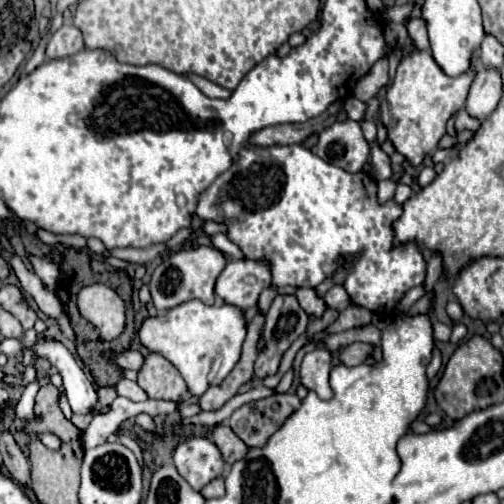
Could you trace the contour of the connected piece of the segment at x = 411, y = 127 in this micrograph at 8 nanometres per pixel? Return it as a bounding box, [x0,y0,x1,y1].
[377,52,475,168]

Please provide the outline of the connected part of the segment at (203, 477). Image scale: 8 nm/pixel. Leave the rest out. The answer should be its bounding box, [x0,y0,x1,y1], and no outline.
[173,438,225,492]

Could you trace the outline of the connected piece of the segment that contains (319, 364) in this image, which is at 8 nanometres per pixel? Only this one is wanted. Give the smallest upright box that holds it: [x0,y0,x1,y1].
[301,350,333,400]

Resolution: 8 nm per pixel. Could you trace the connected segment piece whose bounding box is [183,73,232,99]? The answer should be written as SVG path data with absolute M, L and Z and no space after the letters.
M189 73L183 76L191 80L191 82L209 98L228 99L232 94L232 91L224 89L204 77Z

